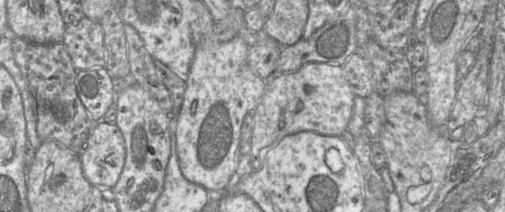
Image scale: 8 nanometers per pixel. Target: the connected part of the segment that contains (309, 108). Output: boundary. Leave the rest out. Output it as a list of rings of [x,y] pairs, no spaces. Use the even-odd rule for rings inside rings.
[[[311,62],[295,72],[274,74],[266,81],[266,90],[253,111],[254,128],[250,139],[253,171],[262,168],[267,152],[287,135],[313,131],[326,136],[340,136],[347,130],[355,94],[342,66]]]

